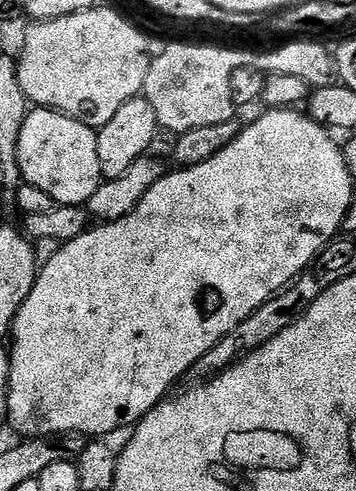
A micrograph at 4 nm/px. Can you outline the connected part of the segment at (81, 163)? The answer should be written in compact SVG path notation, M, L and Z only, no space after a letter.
M33 108L26 123L22 123L22 135L18 135L16 150L21 178L46 191L57 205L87 206L102 180L96 135L97 130L55 109Z

